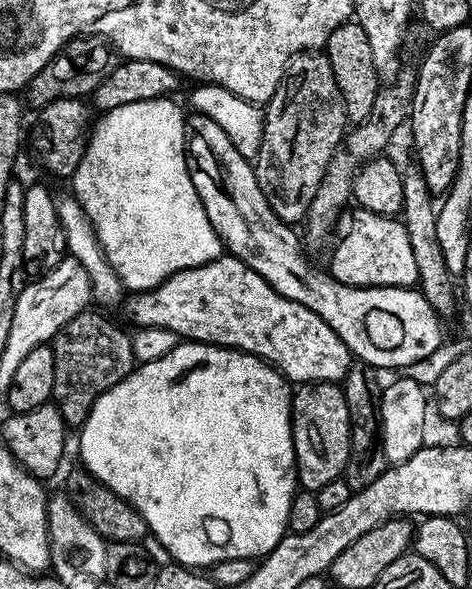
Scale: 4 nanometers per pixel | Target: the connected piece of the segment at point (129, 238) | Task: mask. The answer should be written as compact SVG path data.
M170 97L120 105L93 124L84 157L72 180L73 198L88 213L106 259L127 292L150 291L177 271L210 263L223 254L224 244L212 229L208 214L192 185L186 164L184 112Z

